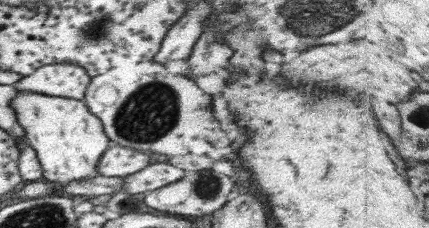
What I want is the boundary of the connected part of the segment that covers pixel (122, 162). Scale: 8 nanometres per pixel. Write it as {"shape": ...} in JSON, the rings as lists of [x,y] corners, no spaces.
{"shape":[[[118,145],[106,149],[96,171],[99,176],[127,177],[149,164],[149,153]]]}

